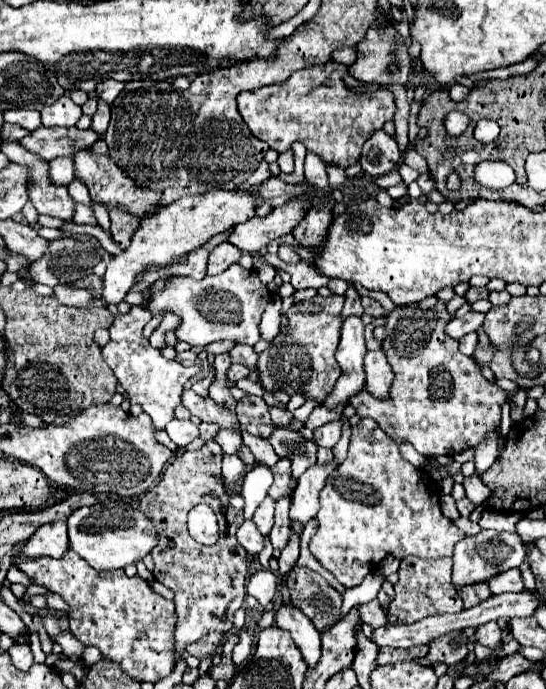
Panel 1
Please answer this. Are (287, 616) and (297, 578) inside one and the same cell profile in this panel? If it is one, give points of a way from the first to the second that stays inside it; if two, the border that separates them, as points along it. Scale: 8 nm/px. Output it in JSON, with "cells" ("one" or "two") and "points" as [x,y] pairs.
{"cells":"two","points":[[291,604],[292,607],[302,611],[310,619],[311,624],[314,624],[314,627],[321,632]]}

